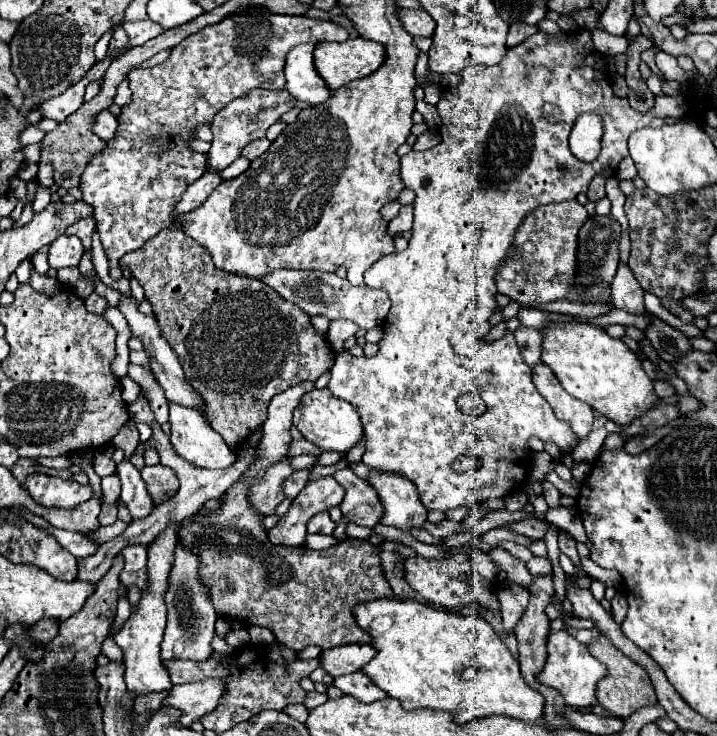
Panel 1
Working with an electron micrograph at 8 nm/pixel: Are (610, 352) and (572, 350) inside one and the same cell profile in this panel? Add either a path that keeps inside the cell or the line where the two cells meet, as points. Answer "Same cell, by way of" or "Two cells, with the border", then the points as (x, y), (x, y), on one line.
Same cell, by way of (606, 359), (572, 356)

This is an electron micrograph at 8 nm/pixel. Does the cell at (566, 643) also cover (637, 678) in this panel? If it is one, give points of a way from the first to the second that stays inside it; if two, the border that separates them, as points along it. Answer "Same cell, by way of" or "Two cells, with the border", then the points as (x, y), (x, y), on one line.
Two cells, with the border (587, 644), (592, 656), (595, 656), (596, 660), (602, 662), (608, 669), (607, 676), (600, 680), (596, 690), (598, 703)

